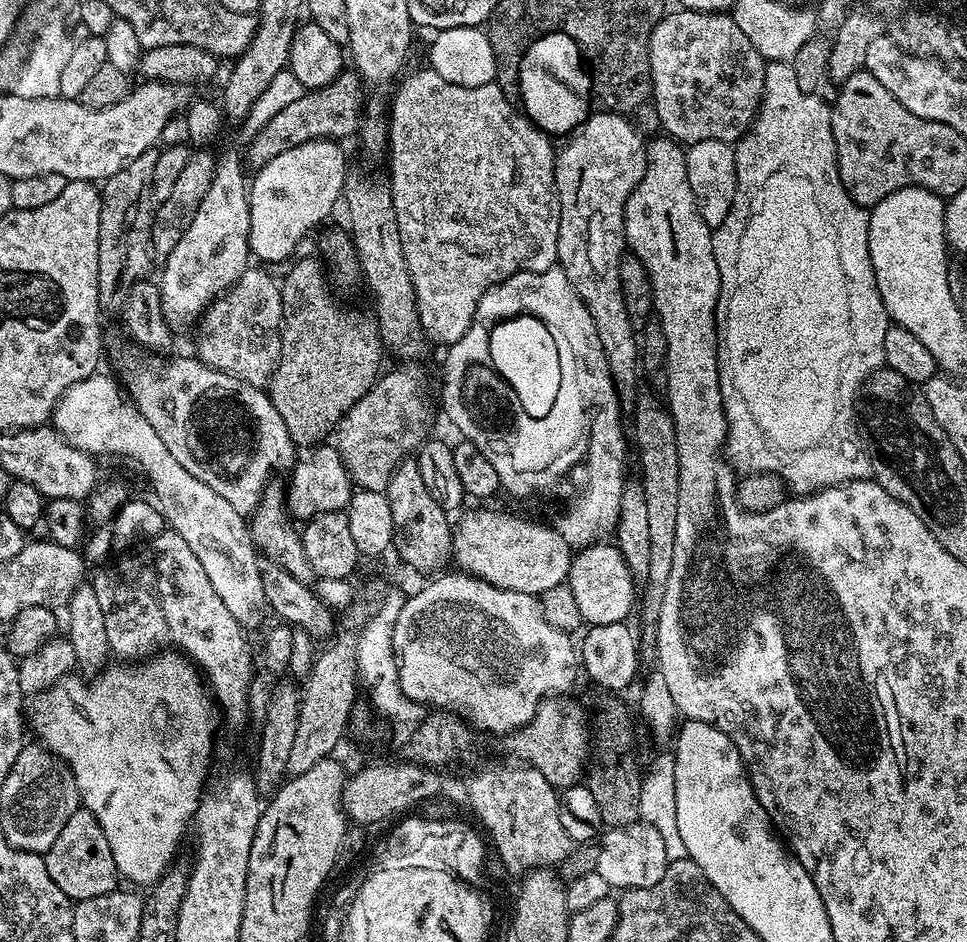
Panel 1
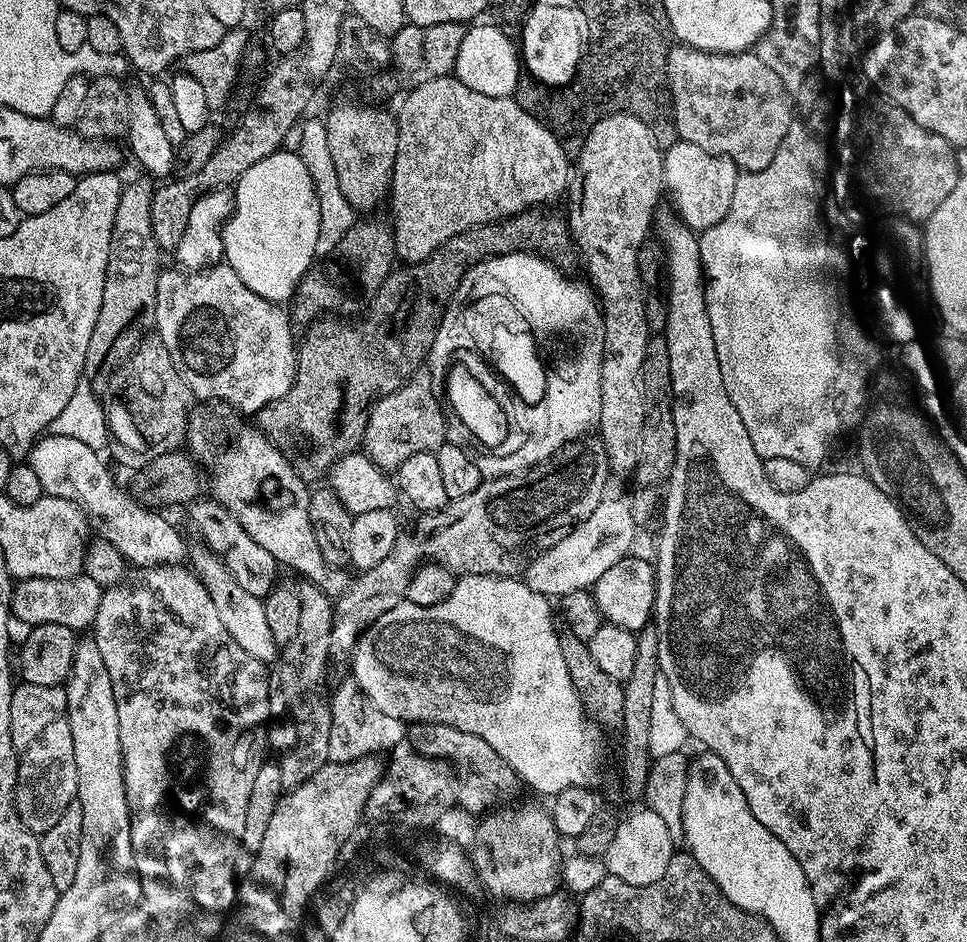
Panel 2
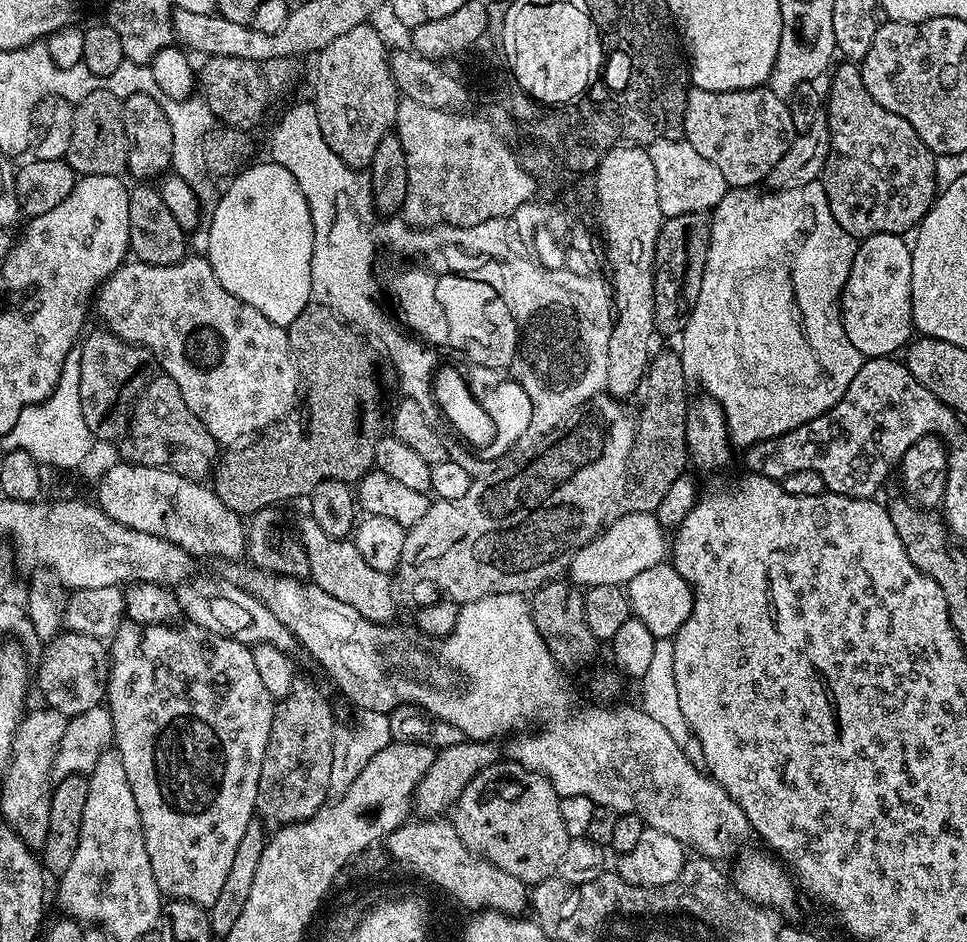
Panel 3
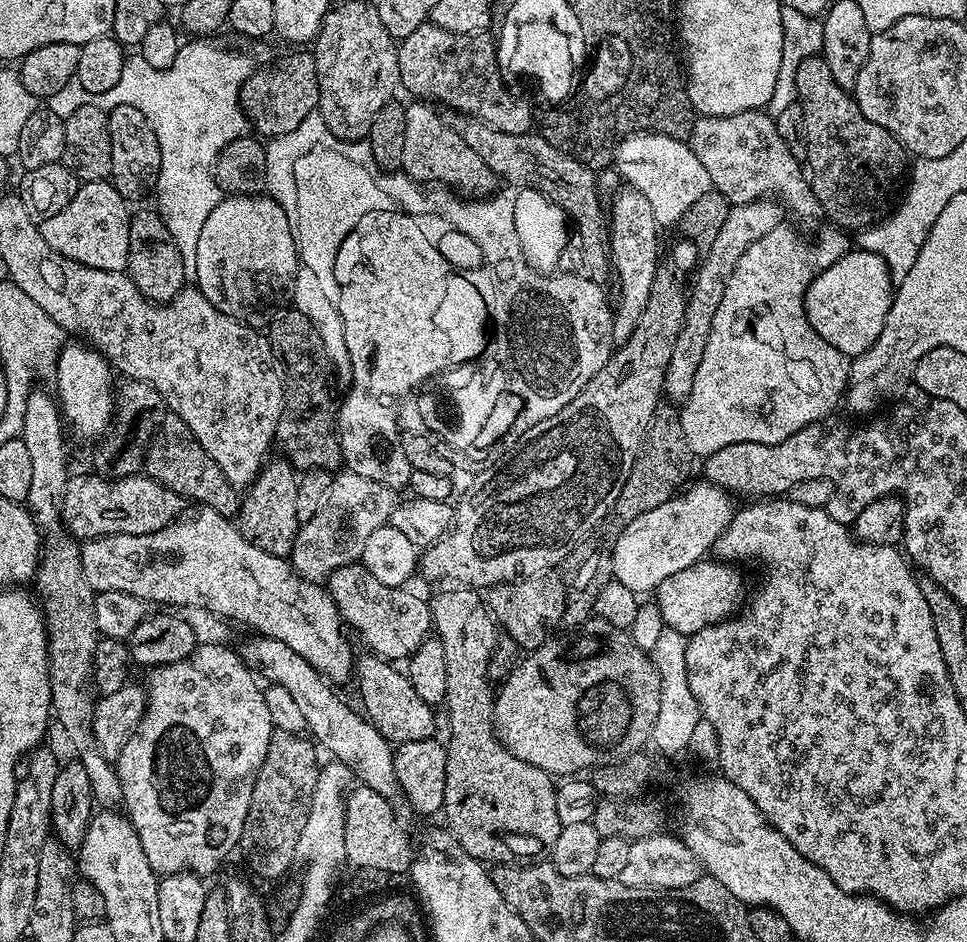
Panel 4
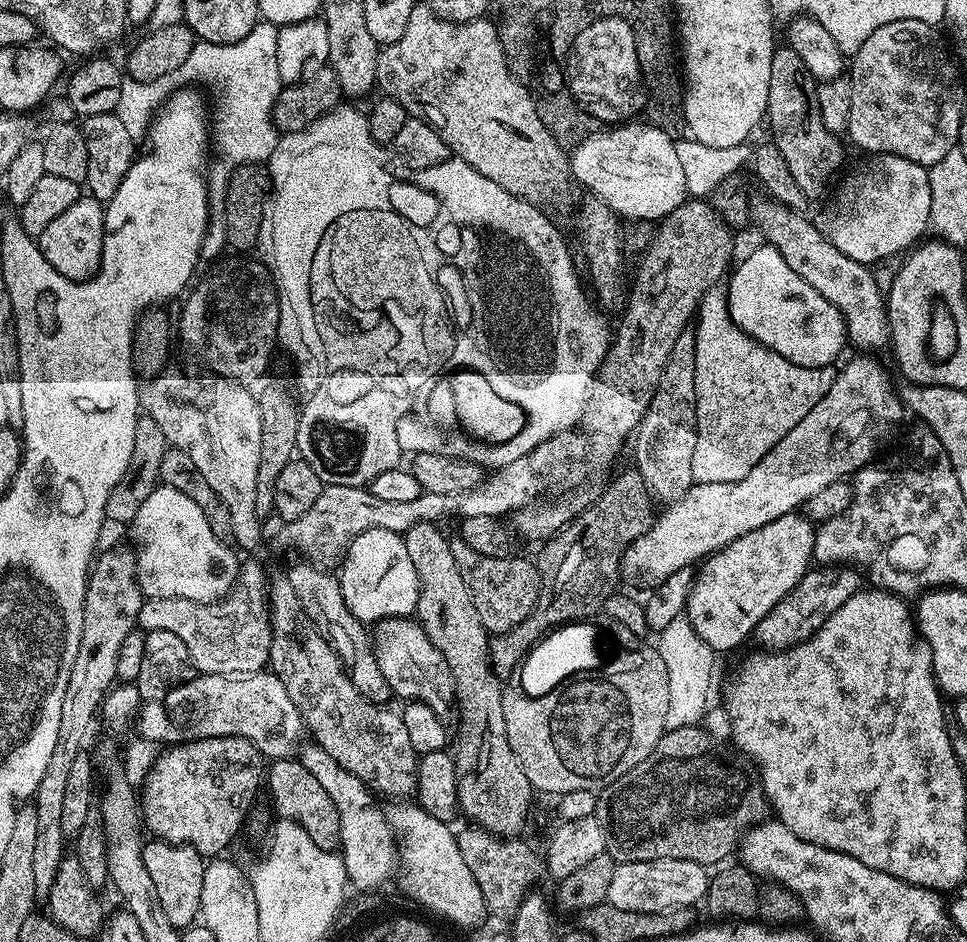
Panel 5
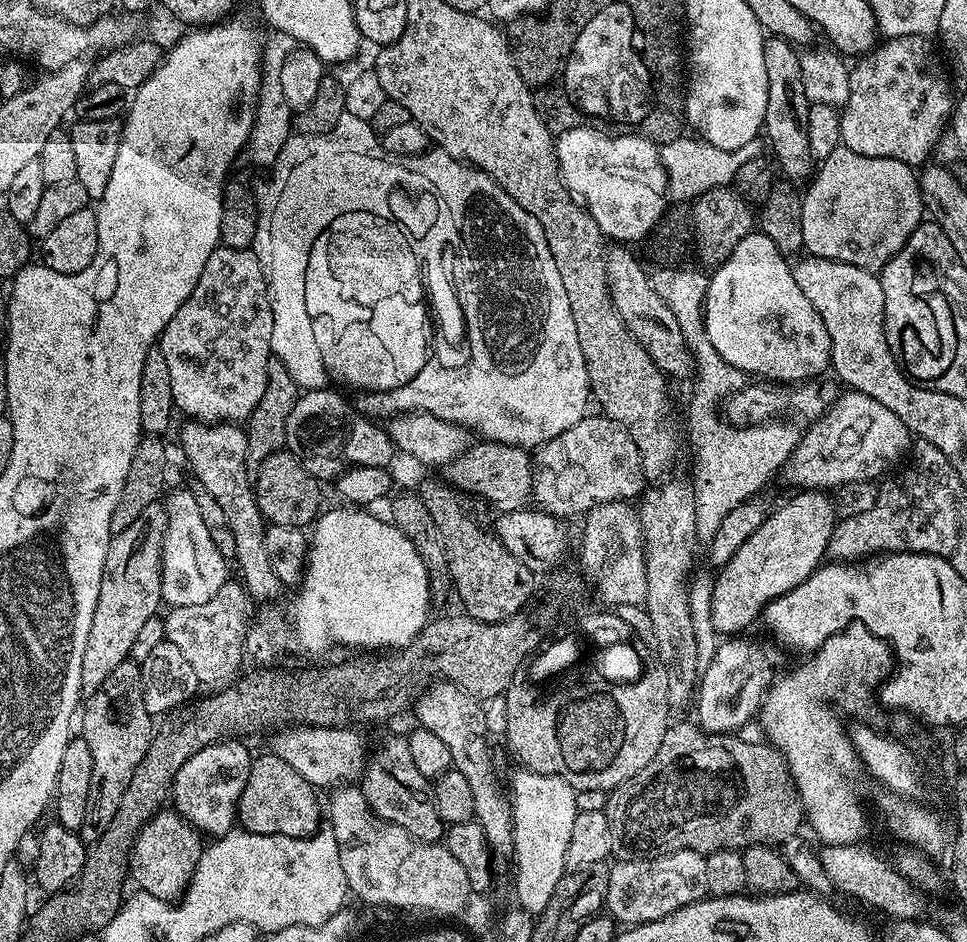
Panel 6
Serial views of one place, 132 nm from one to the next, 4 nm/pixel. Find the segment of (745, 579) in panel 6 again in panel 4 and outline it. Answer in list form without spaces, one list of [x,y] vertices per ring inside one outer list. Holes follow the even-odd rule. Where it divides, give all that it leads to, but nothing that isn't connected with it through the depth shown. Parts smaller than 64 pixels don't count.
[[[705,558],[694,566],[686,566],[686,570],[678,574],[670,574],[670,578],[654,589],[654,603],[658,610],[662,610],[664,627],[673,628],[683,636],[690,637],[706,626],[729,619],[745,599],[744,580],[736,568],[739,567],[719,558]]]

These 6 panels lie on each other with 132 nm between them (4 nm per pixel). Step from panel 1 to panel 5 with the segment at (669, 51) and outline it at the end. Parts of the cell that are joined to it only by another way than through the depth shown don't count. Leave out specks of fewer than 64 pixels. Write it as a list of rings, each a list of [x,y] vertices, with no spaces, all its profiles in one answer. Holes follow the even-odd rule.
[[[772,203],[776,204],[760,204],[754,208],[754,224],[760,227],[763,239],[782,253],[786,266],[790,266],[798,278],[806,278],[806,282],[818,290],[823,301],[834,304],[844,313],[851,341],[876,344],[879,340],[886,340],[890,334],[886,302],[875,278],[867,269],[869,267],[859,264],[854,258],[846,258],[846,254],[842,254],[842,250],[838,250],[838,246],[834,246],[825,233],[823,236],[802,213],[791,212],[787,203]]]

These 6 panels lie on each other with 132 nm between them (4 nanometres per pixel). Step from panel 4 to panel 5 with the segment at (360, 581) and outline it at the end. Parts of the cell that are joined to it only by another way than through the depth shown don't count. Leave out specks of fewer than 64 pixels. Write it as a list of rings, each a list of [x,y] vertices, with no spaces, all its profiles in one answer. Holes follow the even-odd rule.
[[[396,618],[391,622],[380,622],[371,629],[372,646],[376,650],[376,661],[382,669],[382,675],[386,677],[389,689],[404,698],[417,698],[424,700],[437,710],[443,709],[444,699],[450,696],[450,677],[445,666],[442,654],[430,642],[426,630],[415,619]]]

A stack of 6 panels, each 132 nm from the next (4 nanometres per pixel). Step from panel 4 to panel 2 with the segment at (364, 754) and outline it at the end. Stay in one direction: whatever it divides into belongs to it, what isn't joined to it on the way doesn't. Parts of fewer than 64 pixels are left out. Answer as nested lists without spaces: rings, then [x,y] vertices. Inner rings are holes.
[[[44,434],[32,445],[26,460],[31,464],[34,474],[38,474],[44,494],[66,498],[77,504],[94,525],[95,531],[96,528],[100,531],[97,532],[99,539],[110,541],[114,550],[118,550],[118,554],[122,554],[129,565],[153,568],[156,564],[181,563],[185,559],[186,548],[184,552],[184,540],[180,537],[179,530],[164,517],[164,514],[145,508],[135,495],[129,494],[127,491],[124,493],[116,485],[116,480],[112,477],[111,470],[104,465],[102,457],[104,456],[99,451],[91,449],[83,442],[78,442],[75,438]]]

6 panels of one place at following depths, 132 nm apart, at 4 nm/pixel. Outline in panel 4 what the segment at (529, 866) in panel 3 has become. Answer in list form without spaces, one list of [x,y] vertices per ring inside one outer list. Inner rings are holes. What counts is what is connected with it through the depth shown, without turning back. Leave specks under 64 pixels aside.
[[[444,586],[436,597],[431,597],[432,627],[440,639],[446,654],[446,709],[448,708],[448,728],[452,731],[452,741],[447,741],[446,794],[442,816],[448,819],[447,831],[462,846],[466,854],[492,866],[502,864],[534,864],[543,861],[558,842],[561,827],[558,810],[554,807],[556,784],[547,772],[522,762],[510,750],[506,750],[496,739],[496,726],[492,714],[496,711],[494,684],[488,681],[488,667],[496,652],[496,631],[498,625],[486,603],[485,597],[477,589],[467,586]]]

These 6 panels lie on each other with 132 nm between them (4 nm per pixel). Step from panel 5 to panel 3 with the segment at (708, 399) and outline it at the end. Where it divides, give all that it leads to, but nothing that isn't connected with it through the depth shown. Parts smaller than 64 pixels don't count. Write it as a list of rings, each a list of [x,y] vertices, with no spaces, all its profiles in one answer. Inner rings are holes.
[[[820,182],[797,186],[794,189],[777,188],[775,190],[764,190],[764,193],[756,192],[755,187],[734,188],[729,187],[728,192],[716,203],[710,213],[710,234],[708,235],[708,253],[706,262],[698,276],[700,289],[695,289],[694,296],[700,300],[693,299],[690,304],[688,321],[684,327],[686,334],[679,337],[678,351],[682,366],[689,377],[694,378],[704,387],[707,395],[715,398],[722,406],[724,417],[728,423],[728,435],[733,445],[751,446],[759,440],[769,440],[775,436],[786,434],[806,422],[810,418],[818,418],[830,406],[834,406],[846,394],[846,386],[854,382],[854,374],[862,367],[865,357],[861,356],[850,338],[846,338],[844,323],[840,317],[840,295],[844,292],[846,278],[850,278],[850,266],[854,262],[856,253],[857,237],[846,234],[842,226],[834,218],[830,210],[830,202],[824,193],[824,185]]]

